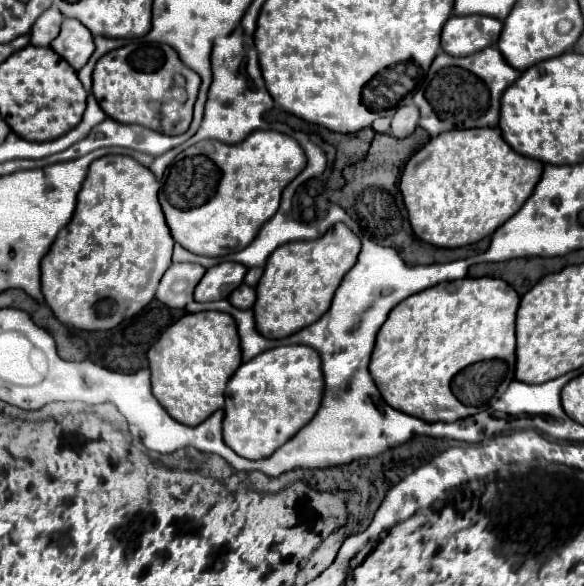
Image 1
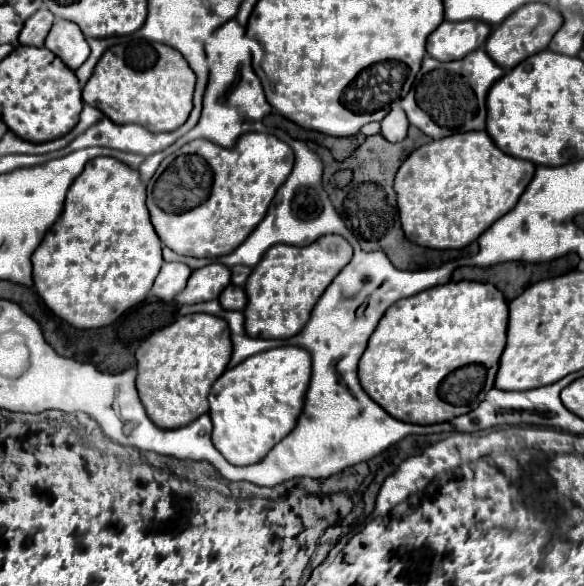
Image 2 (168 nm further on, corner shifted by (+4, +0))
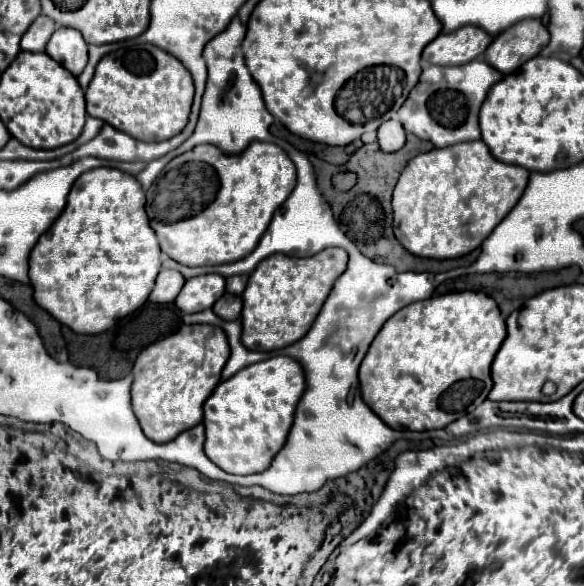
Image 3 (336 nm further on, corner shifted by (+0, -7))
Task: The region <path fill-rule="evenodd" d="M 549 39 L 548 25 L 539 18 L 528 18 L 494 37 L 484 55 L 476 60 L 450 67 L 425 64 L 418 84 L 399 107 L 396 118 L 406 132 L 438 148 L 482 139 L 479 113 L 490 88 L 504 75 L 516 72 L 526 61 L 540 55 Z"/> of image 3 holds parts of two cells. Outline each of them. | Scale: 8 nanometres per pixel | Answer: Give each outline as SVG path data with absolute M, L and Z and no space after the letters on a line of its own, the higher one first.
M539 18L520 20L494 37L484 52L484 59L490 67L501 74L516 72L526 61L540 55L549 44L548 25Z
M483 56L461 66L425 64L418 84L399 107L396 118L406 132L415 134L420 140L429 141L434 147L446 148L461 142L480 140L481 105L490 88L501 81L502 77L504 74L490 67Z

